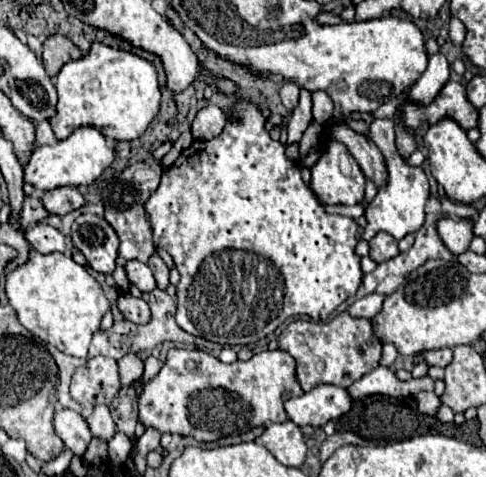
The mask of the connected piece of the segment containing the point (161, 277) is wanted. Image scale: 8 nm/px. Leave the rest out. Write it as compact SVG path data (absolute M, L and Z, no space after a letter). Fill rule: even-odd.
M153 255L151 259L149 259L149 263L147 263L149 267L151 267L151 271L153 271L153 275L155 275L155 281L157 281L157 287L159 289L167 289L167 285L169 285L169 269L167 269L167 265L163 263L163 259L159 257L159 255Z

